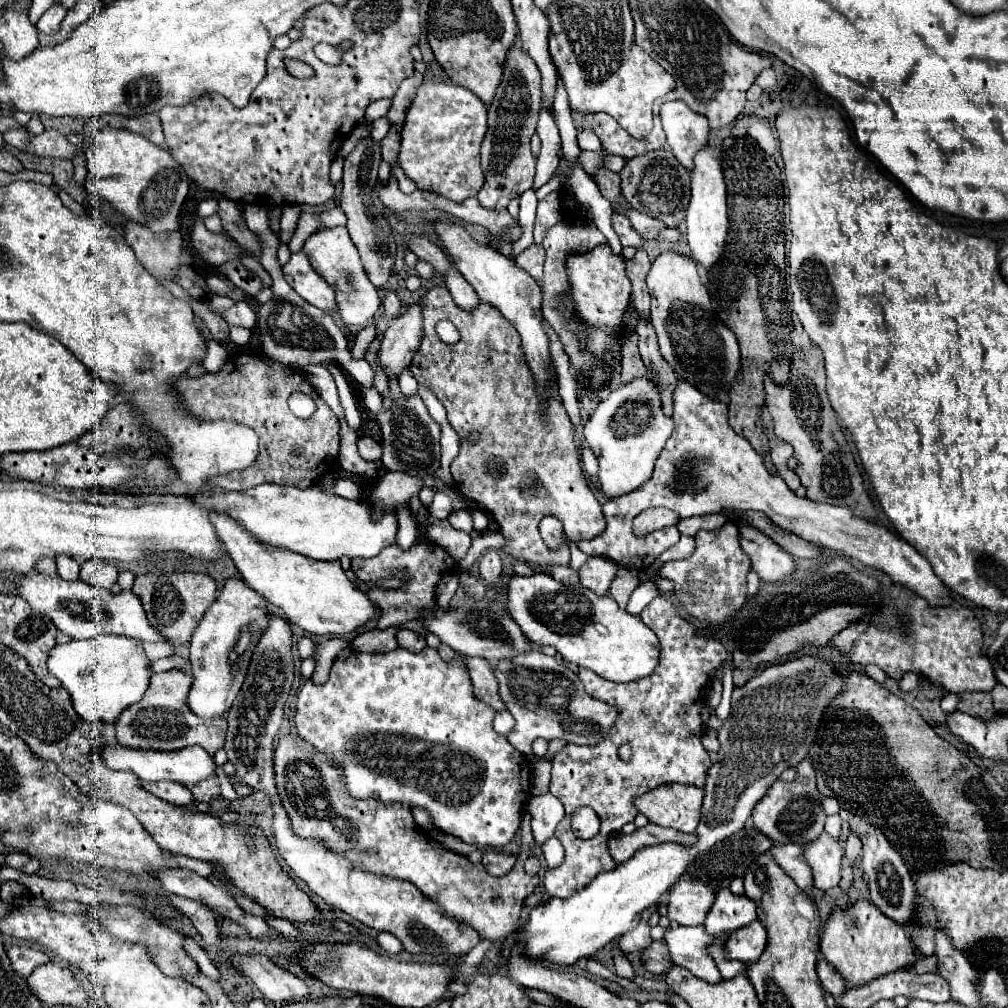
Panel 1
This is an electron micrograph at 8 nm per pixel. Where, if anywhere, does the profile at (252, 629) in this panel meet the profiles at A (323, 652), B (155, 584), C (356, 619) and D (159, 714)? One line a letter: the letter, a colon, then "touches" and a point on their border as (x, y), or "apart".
A: apart
B: touches (204, 614)
C: touches (254, 590)
D: touches (188, 704)

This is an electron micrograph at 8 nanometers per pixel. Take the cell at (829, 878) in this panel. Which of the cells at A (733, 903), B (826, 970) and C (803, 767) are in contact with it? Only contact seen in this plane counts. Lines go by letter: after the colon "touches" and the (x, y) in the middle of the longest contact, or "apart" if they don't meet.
A: apart
B: apart
C: touches (814, 840)

